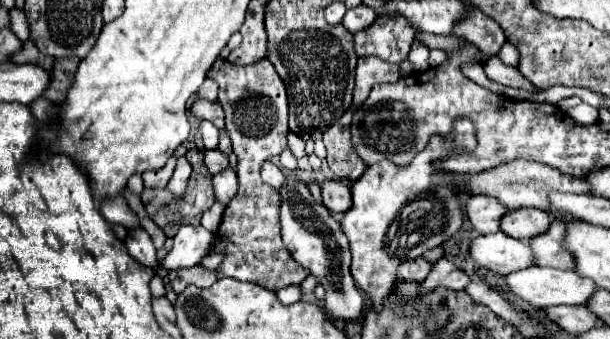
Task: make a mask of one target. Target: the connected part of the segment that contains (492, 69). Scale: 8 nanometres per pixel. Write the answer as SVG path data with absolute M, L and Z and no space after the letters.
M492 57L488 63L484 63L484 73L490 81L496 81L500 85L508 85L508 87L516 87L516 89L528 89L528 91L536 89L516 67L508 67L508 65L500 63L498 57Z

